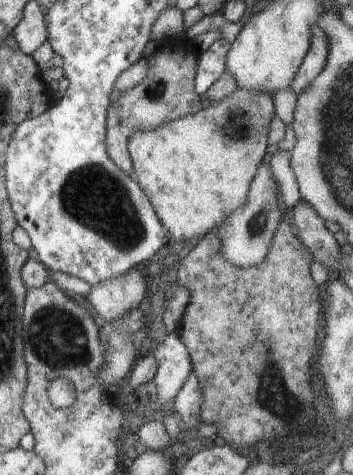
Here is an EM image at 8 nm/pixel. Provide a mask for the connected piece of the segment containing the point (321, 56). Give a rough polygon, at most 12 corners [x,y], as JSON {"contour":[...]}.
{"contour":[[311,27],[311,45],[290,88],[307,89],[325,67],[329,39]]}

